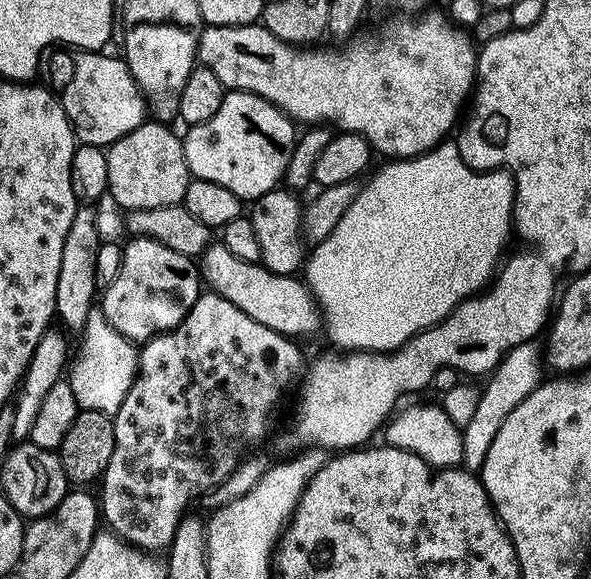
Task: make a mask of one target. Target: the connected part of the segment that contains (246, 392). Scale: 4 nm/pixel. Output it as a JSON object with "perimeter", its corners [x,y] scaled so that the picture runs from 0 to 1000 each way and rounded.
{"perimeter":[[[359,504],[342,506],[332,525],[316,539],[316,546],[293,570],[281,577],[266,577],[240,596],[232,622],[232,648],[225,653],[222,670],[208,691],[208,698],[198,706],[191,722],[191,744],[195,746],[195,777],[183,794],[183,805],[171,824],[174,846],[168,851],[168,881],[173,896],[184,905],[183,914],[198,924],[206,934],[247,953],[277,952],[293,936],[293,921],[315,886],[313,872],[320,865],[338,862],[364,836],[376,834],[408,800],[409,791],[423,782],[426,770],[435,770],[455,750],[455,727],[482,680],[489,665],[501,661],[513,646],[513,625],[509,632],[509,604],[501,589],[491,587],[484,579],[465,573],[438,553],[425,553],[418,539],[398,532],[391,518]]]}

